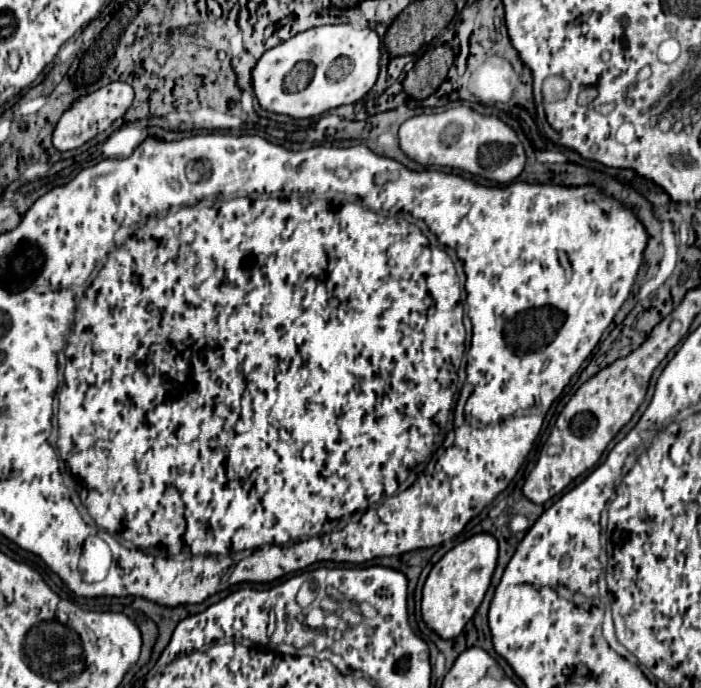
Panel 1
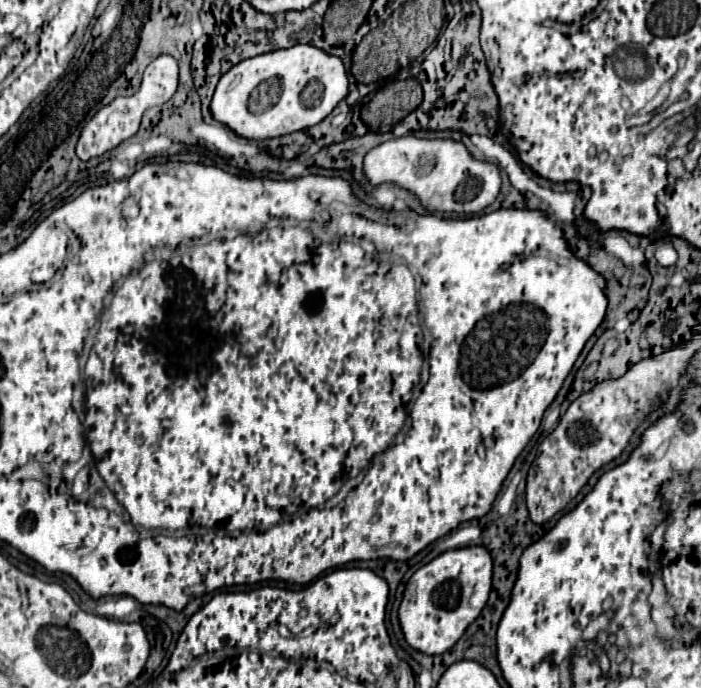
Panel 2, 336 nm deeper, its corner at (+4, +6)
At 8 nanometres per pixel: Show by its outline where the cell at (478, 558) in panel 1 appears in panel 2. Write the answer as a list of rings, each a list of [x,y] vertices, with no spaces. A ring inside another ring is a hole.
[[[485,547],[451,549],[423,565],[409,579],[399,605],[399,625],[407,645],[423,655],[449,651],[479,617],[491,591],[491,555]]]

